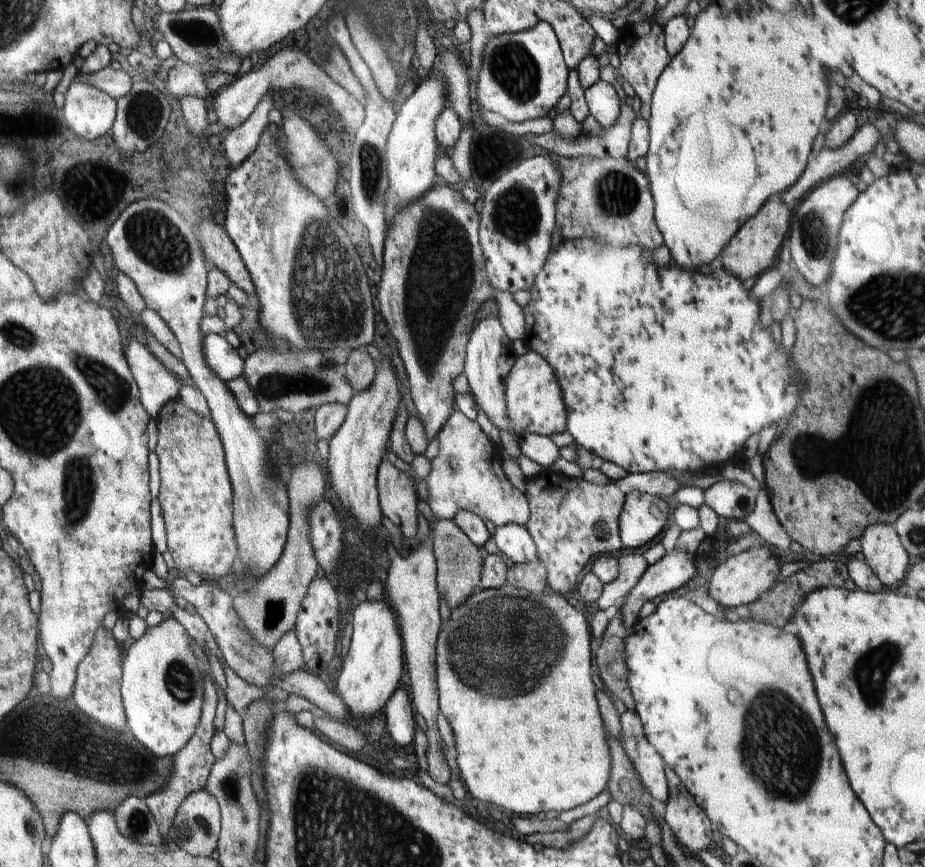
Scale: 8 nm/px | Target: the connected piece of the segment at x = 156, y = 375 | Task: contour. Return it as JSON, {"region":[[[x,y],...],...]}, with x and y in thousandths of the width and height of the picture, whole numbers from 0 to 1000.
{"region":[[[146,390],[134,403],[134,411],[149,445],[154,471],[162,482],[169,482],[182,461],[192,458],[192,450],[198,444],[186,427]]]}

